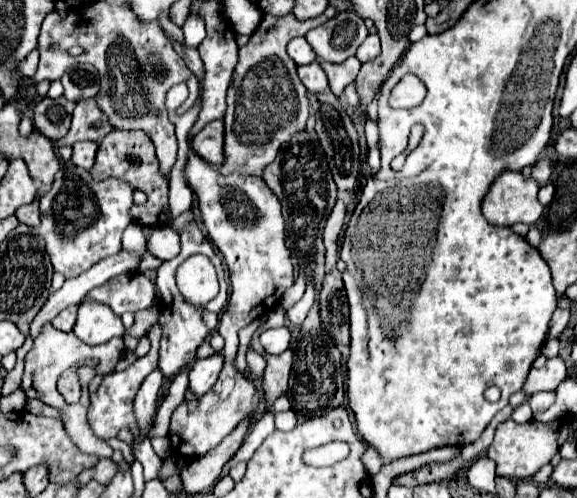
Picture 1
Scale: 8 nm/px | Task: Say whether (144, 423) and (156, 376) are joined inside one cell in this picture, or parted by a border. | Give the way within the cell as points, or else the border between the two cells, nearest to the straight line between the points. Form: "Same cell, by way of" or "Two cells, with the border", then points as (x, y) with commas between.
Same cell, by way of (150, 400)

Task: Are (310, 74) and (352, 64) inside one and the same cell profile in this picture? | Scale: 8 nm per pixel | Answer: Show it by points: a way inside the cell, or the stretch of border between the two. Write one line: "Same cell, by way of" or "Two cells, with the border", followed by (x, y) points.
Two cells, with the border (318, 60), (319, 65), (321, 65), (321, 67), (325, 70), (325, 73), (327, 74), (330, 92)

